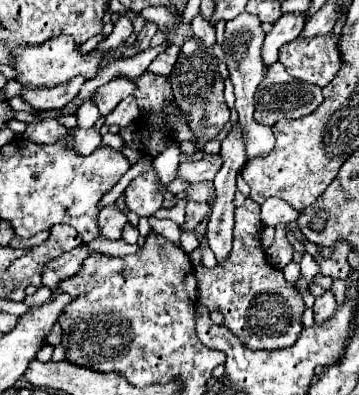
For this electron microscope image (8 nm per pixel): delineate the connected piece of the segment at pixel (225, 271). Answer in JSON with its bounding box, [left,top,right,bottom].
[195,198,305,350]

